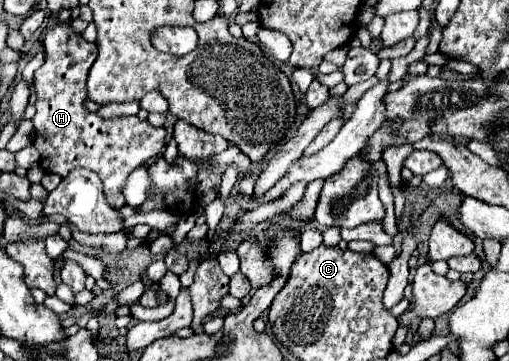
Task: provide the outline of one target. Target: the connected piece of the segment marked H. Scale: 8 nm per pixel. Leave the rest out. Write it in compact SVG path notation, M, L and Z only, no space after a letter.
M56 24L46 32L44 38L46 62L34 74L36 88L36 114L32 118L36 128L34 146L40 152L40 166L46 172L66 176L78 166L96 172L104 184L104 196L114 208L124 204L122 186L128 174L142 166L146 160L156 158L164 148L166 130L154 128L138 116L102 120L82 108L86 96L88 70L96 60L96 44L84 42L70 24Z

